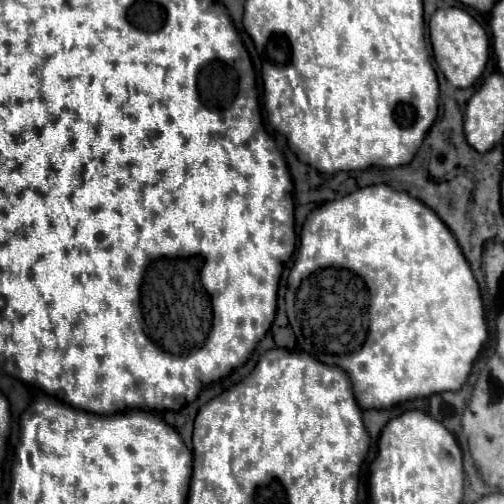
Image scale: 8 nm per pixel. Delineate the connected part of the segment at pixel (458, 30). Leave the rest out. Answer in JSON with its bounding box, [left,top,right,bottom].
[429,8,489,88]

